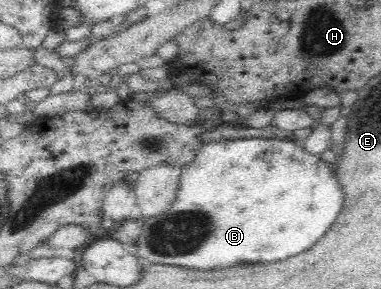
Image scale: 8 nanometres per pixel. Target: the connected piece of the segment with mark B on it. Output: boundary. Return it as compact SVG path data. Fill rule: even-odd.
M239 138L224 139L201 145L197 156L187 166L181 168L180 183L175 200L163 214L154 217L144 217L141 220L141 233L135 239L136 251L134 253L144 262L153 264L167 264L169 266L182 266L183 268L195 268L195 270L215 270L215 268L231 268L239 264L255 264L255 262L277 262L291 258L303 250L307 250L311 244L315 244L333 224L337 214L341 212L344 192L334 174L334 163L328 164L319 155L309 154L301 144L287 139L267 138Z

